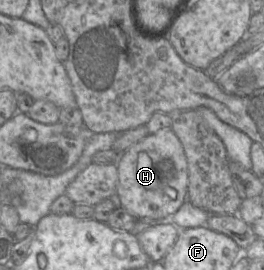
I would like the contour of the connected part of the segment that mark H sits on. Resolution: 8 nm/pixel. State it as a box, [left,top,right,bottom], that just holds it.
[116,128,188,219]

